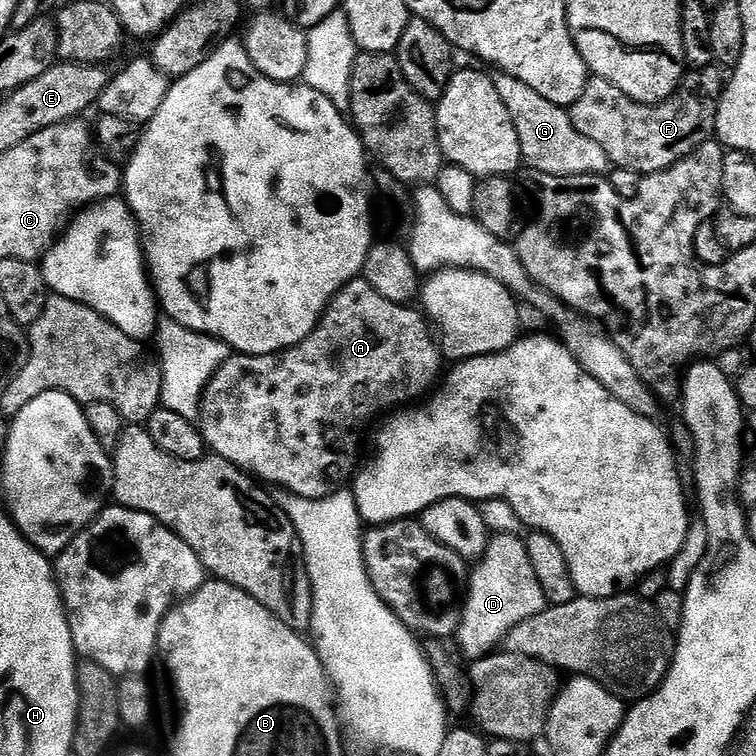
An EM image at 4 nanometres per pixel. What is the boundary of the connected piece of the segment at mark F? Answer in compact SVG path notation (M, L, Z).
M709 66L692 70L680 81L680 87L658 104L639 104L601 76L592 76L582 94L570 106L572 124L590 142L602 146L605 157L616 168L647 174L665 171L708 142L716 126L716 105L722 91L722 79Z

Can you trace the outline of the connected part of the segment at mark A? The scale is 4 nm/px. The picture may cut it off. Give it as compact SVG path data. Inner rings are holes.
M357 278L350 281L338 295L333 296L326 311L320 315L316 328L308 336L302 338L293 348L288 348L284 352L266 354L265 356L229 355L228 359L209 377L200 397L198 427L205 445L221 460L230 462L235 468L239 468L241 472L248 473L249 476L263 482L265 485L277 484L278 487L285 488L283 490L285 493L301 496L307 500L325 500L327 496L333 496L334 493L341 491L347 485L344 483L347 480L349 483L358 471L356 455L360 452L360 431L379 412L385 411L384 413L387 413L389 410L396 410L401 406L408 406L416 402L416 399L432 383L435 385L441 379L440 360L442 361L442 349L433 329L430 327L429 321L426 319L425 313L420 310L415 312L414 309L415 307L407 304L390 302L390 298L382 298L382 294L378 294L378 290L374 290L374 286L370 286L367 280Z

